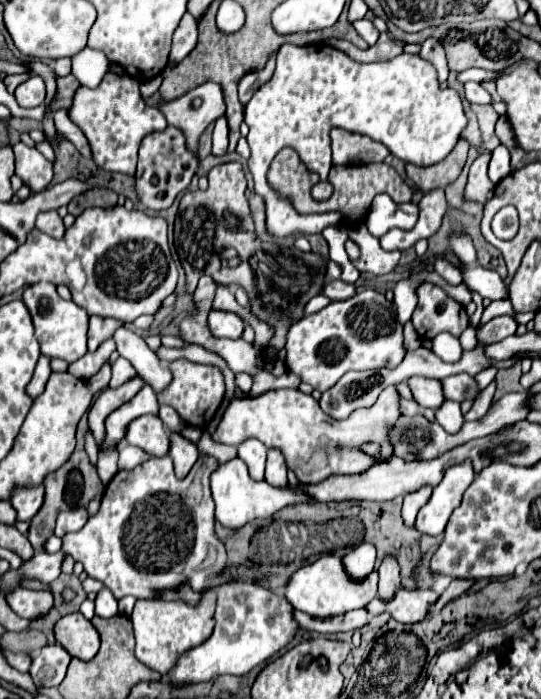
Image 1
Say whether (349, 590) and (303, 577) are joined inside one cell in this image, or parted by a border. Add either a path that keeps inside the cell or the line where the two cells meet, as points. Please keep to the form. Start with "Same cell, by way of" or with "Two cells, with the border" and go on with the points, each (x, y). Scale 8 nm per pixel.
Same cell, by way of (323, 589)

